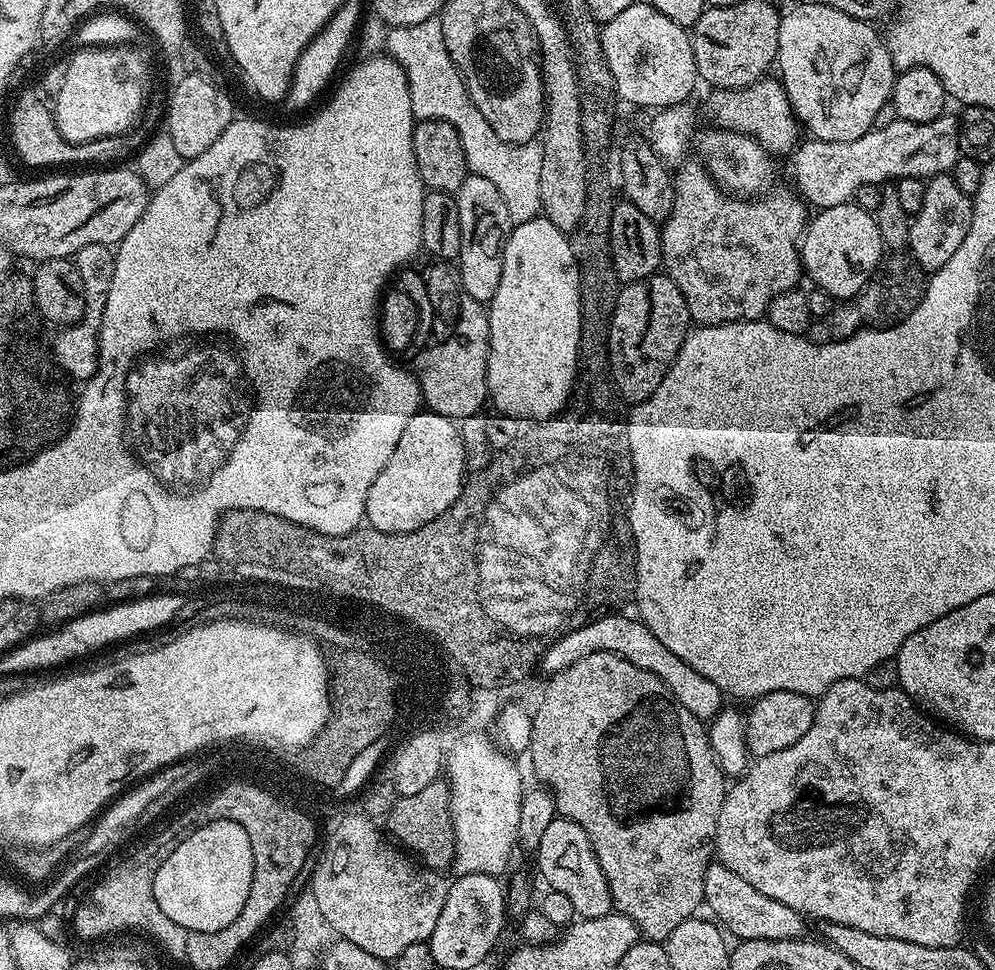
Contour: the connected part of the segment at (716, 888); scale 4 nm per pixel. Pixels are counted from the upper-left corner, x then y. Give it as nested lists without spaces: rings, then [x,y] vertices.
[[[720,861],[708,865],[703,882],[704,904],[715,921],[735,939],[750,941],[788,941],[801,939],[804,935],[805,917],[791,910],[777,899],[761,894],[750,882],[745,882]]]

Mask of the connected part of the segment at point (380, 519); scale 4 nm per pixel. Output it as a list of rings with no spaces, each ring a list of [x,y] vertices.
[[[421,410],[406,422],[406,430],[402,430],[402,438],[398,446],[394,446],[394,454],[390,454],[390,462],[386,462],[386,470],[374,478],[374,486],[370,486],[370,494],[366,494],[367,523],[383,532],[413,532],[426,522],[434,522],[438,514],[442,514],[460,496],[460,489],[466,483],[466,443],[460,437],[461,425],[455,420],[446,418],[437,412]]]

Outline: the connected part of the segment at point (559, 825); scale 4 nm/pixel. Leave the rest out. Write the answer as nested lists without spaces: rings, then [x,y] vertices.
[[[555,818],[550,822],[534,851],[534,858],[541,878],[548,883],[547,887],[558,894],[566,894],[577,917],[593,920],[613,911],[610,886],[606,882],[606,876],[602,874],[602,866],[598,866],[594,846],[590,846],[590,838],[586,838],[586,830],[582,830],[578,822],[563,818]]]

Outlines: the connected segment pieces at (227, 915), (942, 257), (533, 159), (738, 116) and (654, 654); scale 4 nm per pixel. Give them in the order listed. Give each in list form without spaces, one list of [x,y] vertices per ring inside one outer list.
[[[215,820],[190,835],[154,874],[154,898],[162,914],[188,931],[214,931],[230,926],[250,894],[250,838],[238,822]]]
[[[950,174],[933,176],[924,185],[926,198],[922,198],[922,206],[911,217],[909,226],[909,242],[907,251],[916,265],[925,273],[936,272],[958,251],[966,233],[970,230],[972,217],[972,197],[967,196],[954,182]]]
[[[439,15],[429,16],[417,24],[397,24],[387,30],[389,31],[388,37],[385,38],[384,44],[388,48],[385,49],[387,55],[399,62],[406,74],[410,86],[410,106],[413,117],[417,121],[445,120],[450,122],[450,126],[454,126],[454,130],[458,130],[458,138],[462,138],[462,150],[466,154],[469,173],[478,178],[487,178],[498,189],[498,194],[502,194],[513,222],[521,224],[541,215],[543,143],[511,144],[502,142],[502,138],[498,138],[498,134],[494,134],[490,122],[486,122],[486,118],[482,118],[482,110],[478,110],[478,106],[474,106],[464,85],[464,78],[456,69],[455,62],[450,58],[450,50],[446,50],[446,38],[442,38],[442,22]]]
[[[765,78],[749,88],[725,88],[715,95],[716,101],[712,104],[715,127],[740,132],[743,136],[754,136],[762,147],[773,154],[791,153],[801,143],[802,125],[796,119],[790,98],[779,79]]]
[[[604,614],[599,623],[581,626],[558,637],[543,654],[542,668],[545,668],[545,673],[565,672],[570,666],[574,666],[574,662],[580,662],[590,654],[612,649],[615,652],[622,652],[626,662],[634,662],[634,666],[657,676],[666,686],[666,690],[670,690],[670,694],[674,694],[674,698],[682,702],[682,706],[686,706],[690,714],[694,714],[694,718],[705,722],[715,719],[725,707],[726,693],[718,686],[714,686],[710,678],[698,674],[694,666],[686,666],[686,662],[682,662],[678,654],[670,654],[670,650],[666,650],[666,646],[662,646],[662,642],[654,638],[654,634],[643,620],[635,615],[632,615],[633,617],[616,615],[620,614]]]

